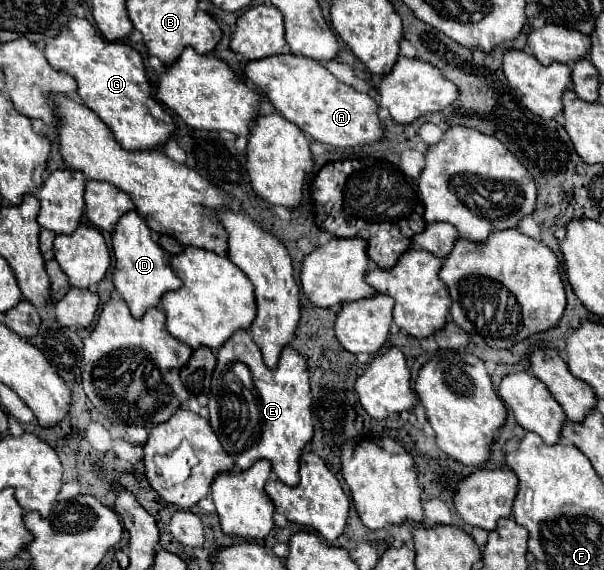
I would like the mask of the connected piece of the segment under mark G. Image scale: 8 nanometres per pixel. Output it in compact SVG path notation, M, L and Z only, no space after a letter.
M69 18L57 36L47 42L43 52L55 70L63 70L77 80L77 98L109 126L125 150L157 148L175 130L171 116L151 96L151 84L139 52L127 44L101 38L87 18Z

